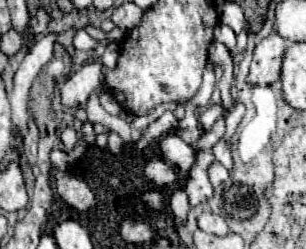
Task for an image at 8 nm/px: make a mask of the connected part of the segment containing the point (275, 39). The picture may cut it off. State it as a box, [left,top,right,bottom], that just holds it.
[247,34,287,86]

